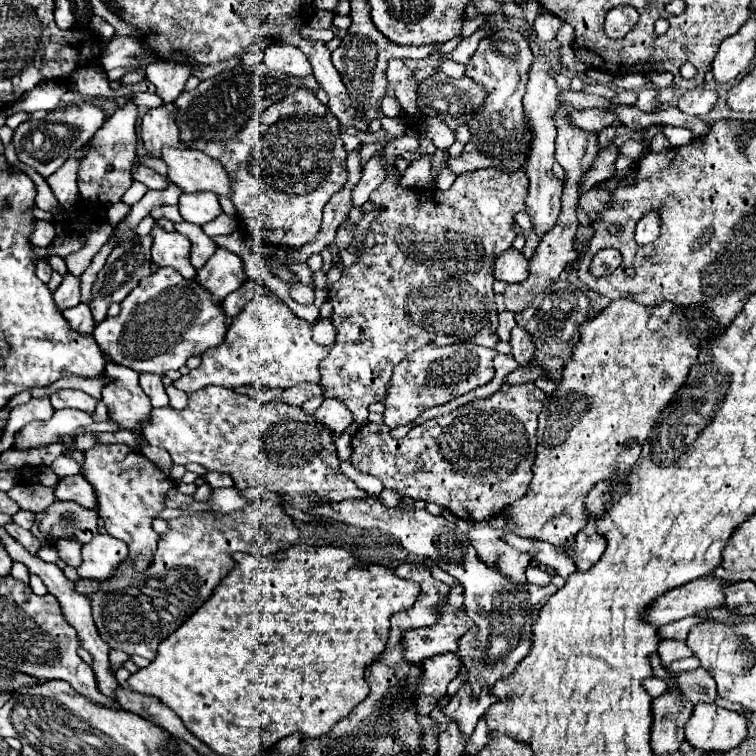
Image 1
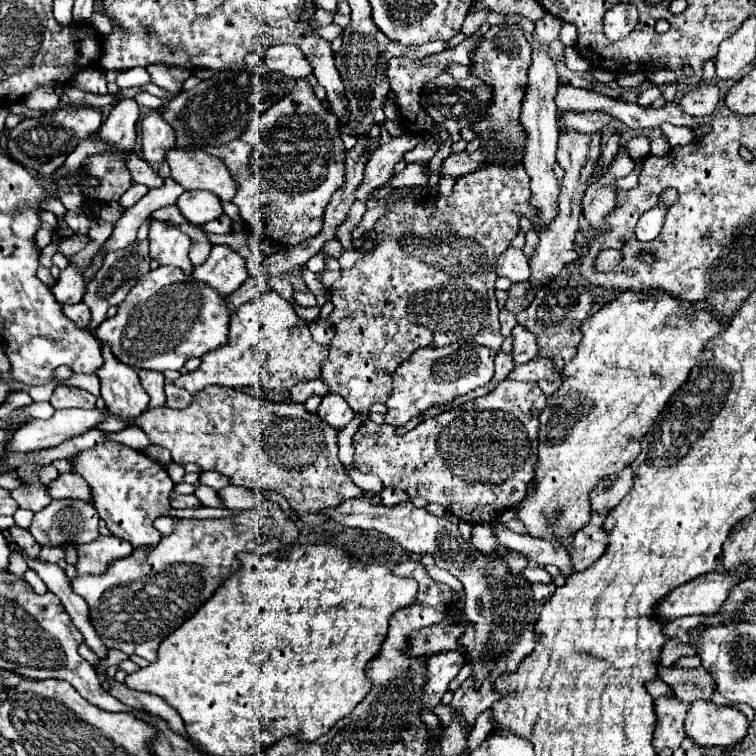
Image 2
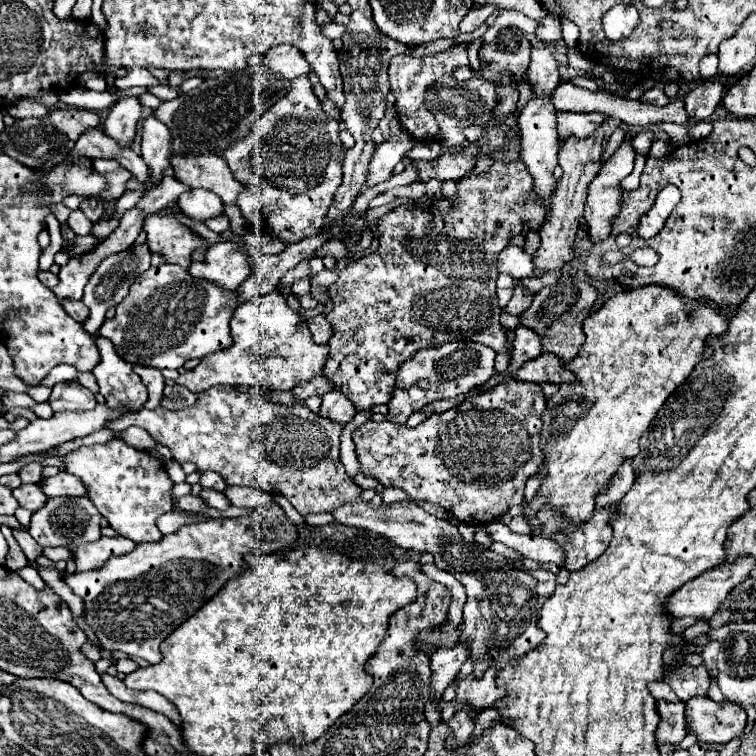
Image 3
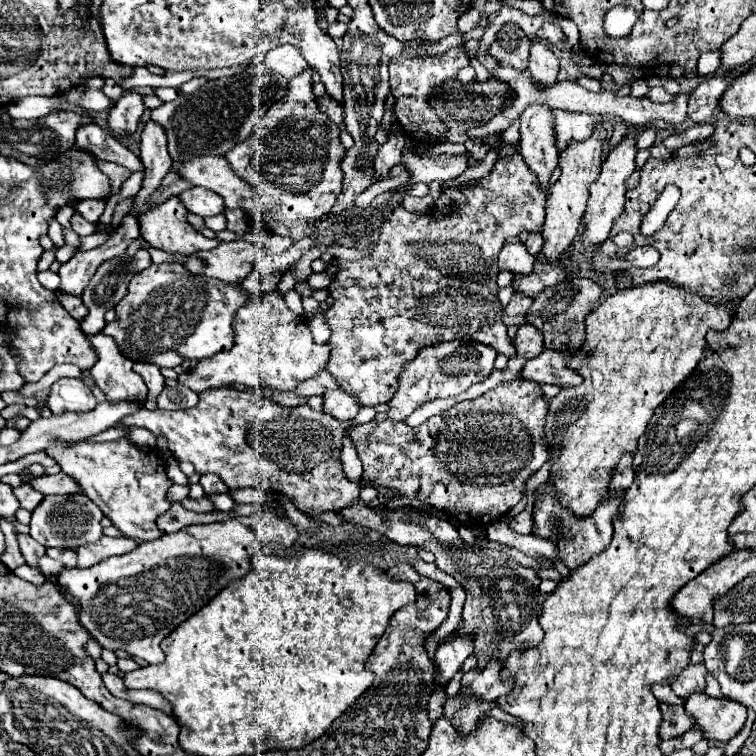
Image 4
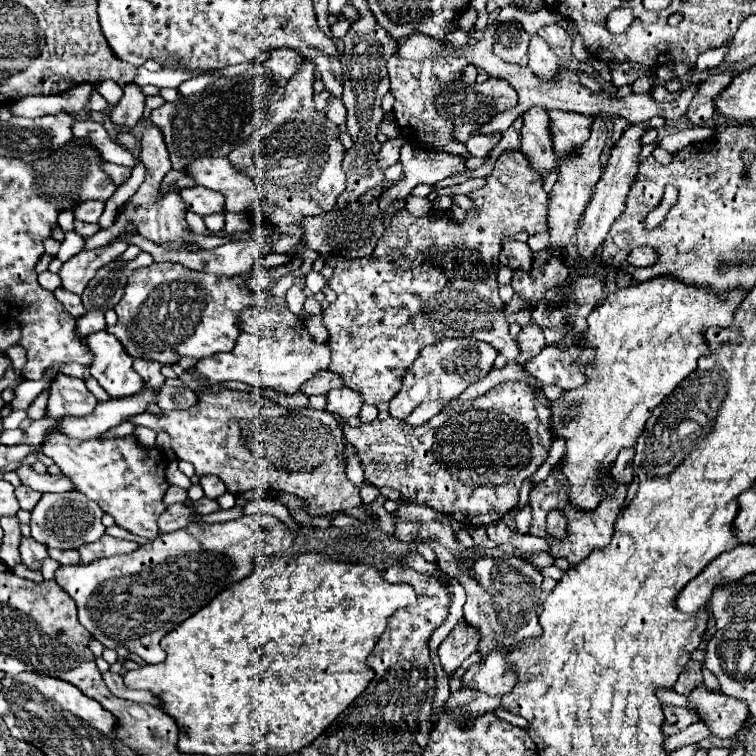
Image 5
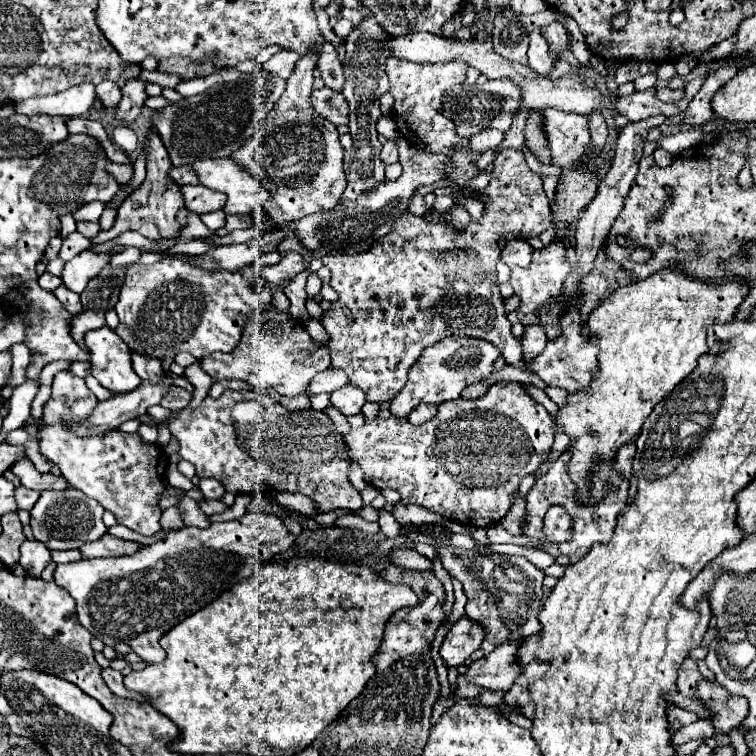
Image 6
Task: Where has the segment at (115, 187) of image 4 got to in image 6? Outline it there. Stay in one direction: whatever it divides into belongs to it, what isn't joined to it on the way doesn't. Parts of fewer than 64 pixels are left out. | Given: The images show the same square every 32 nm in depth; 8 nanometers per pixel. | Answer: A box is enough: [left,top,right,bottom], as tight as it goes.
[106,164,134,184]

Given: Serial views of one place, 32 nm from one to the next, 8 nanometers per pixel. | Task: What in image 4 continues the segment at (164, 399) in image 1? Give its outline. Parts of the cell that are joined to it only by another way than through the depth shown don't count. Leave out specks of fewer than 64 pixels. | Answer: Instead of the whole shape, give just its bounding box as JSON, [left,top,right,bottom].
[134,364,164,410]

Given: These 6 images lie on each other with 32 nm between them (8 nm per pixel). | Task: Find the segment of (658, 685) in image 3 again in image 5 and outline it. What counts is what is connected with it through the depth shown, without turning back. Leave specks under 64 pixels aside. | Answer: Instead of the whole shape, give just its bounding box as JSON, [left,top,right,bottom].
[656,688,688,706]

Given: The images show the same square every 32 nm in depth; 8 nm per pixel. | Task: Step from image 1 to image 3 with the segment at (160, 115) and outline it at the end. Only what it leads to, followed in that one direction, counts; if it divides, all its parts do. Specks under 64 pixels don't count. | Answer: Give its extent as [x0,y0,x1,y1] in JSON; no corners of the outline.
[142,114,170,180]

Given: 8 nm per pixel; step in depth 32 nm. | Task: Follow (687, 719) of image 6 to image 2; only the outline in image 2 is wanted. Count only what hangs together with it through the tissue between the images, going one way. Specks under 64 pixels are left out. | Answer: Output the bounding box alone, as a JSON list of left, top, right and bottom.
[652,698,688,752]

